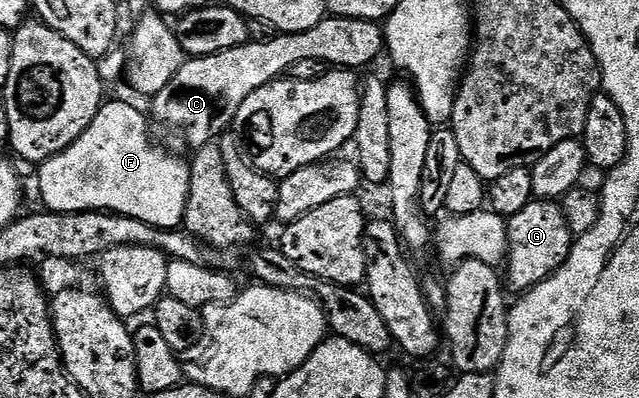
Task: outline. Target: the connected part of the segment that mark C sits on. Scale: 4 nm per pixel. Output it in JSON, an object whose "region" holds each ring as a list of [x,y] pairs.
{"region":[[[326,16],[314,24],[314,28],[302,32],[277,32],[265,42],[249,40],[238,48],[214,52],[214,56],[188,58],[174,80],[151,99],[150,114],[162,125],[181,130],[192,148],[207,146],[215,143],[233,125],[238,108],[246,104],[246,96],[287,75],[294,64],[302,60],[322,60],[329,67],[356,72],[359,66],[370,65],[385,50],[384,27],[380,22]]]}

